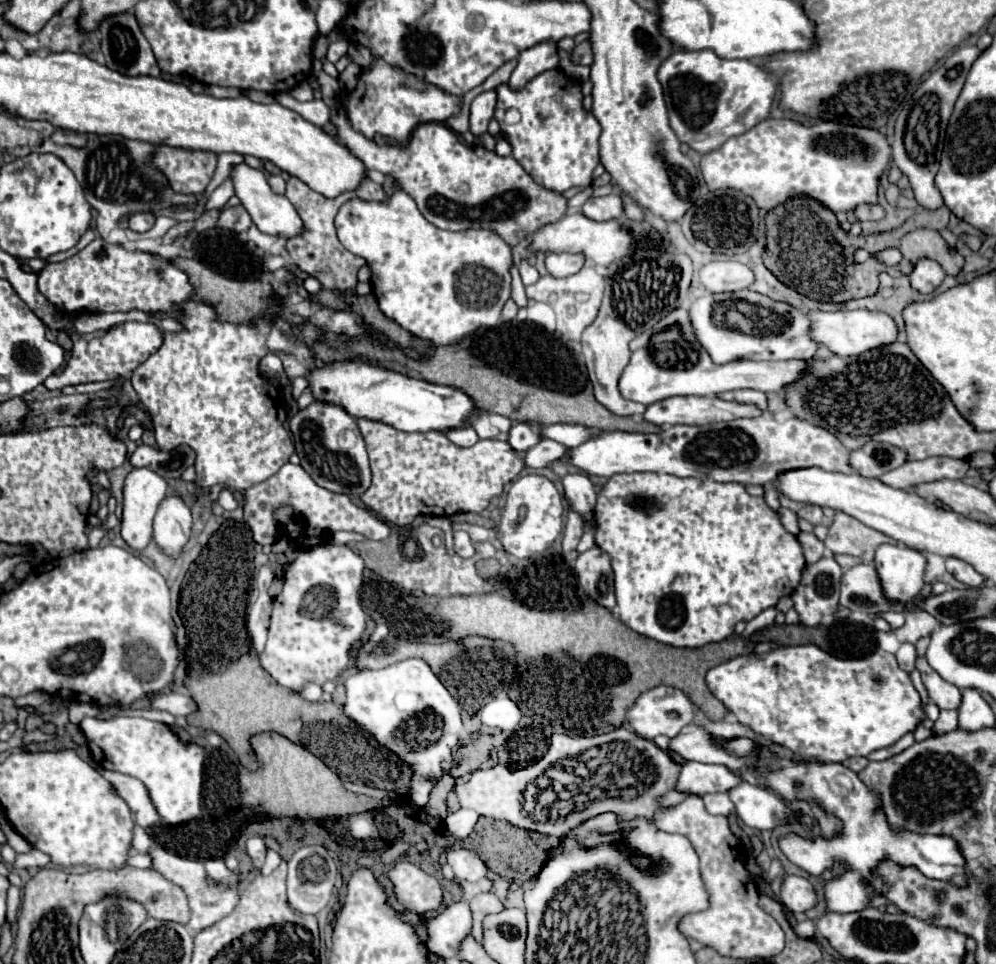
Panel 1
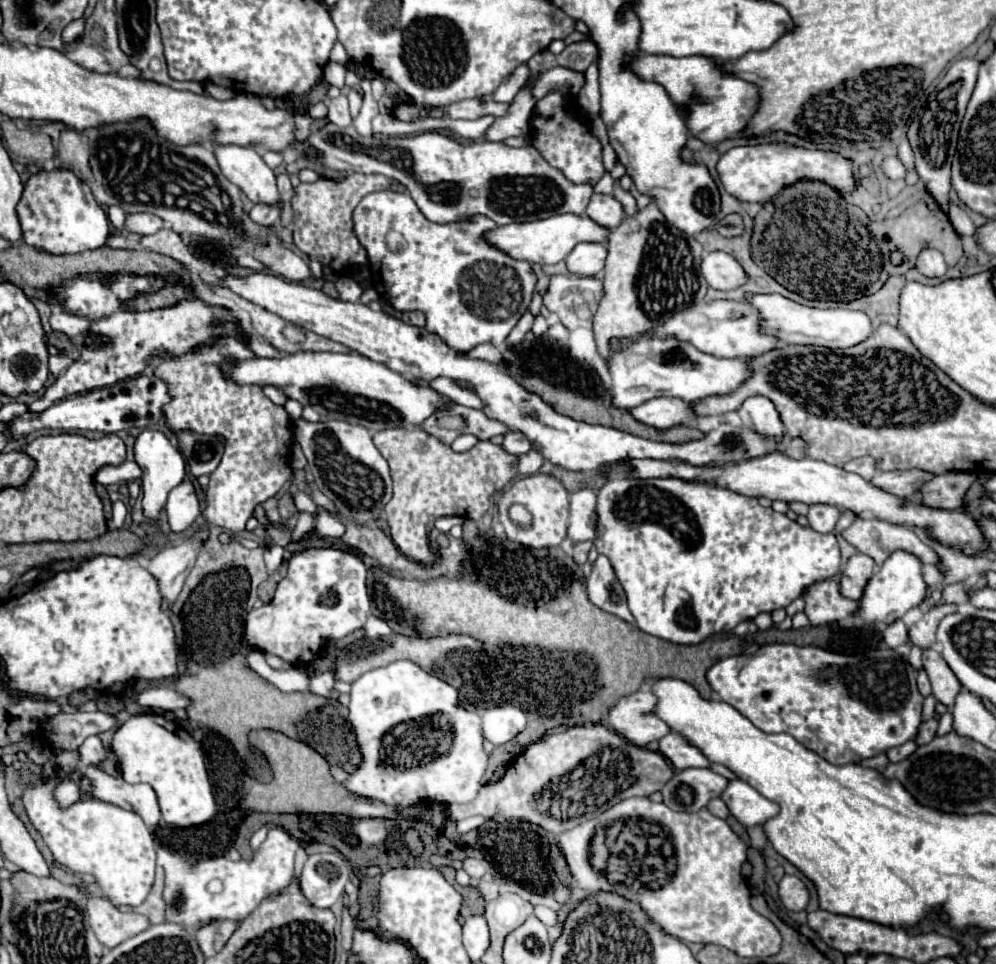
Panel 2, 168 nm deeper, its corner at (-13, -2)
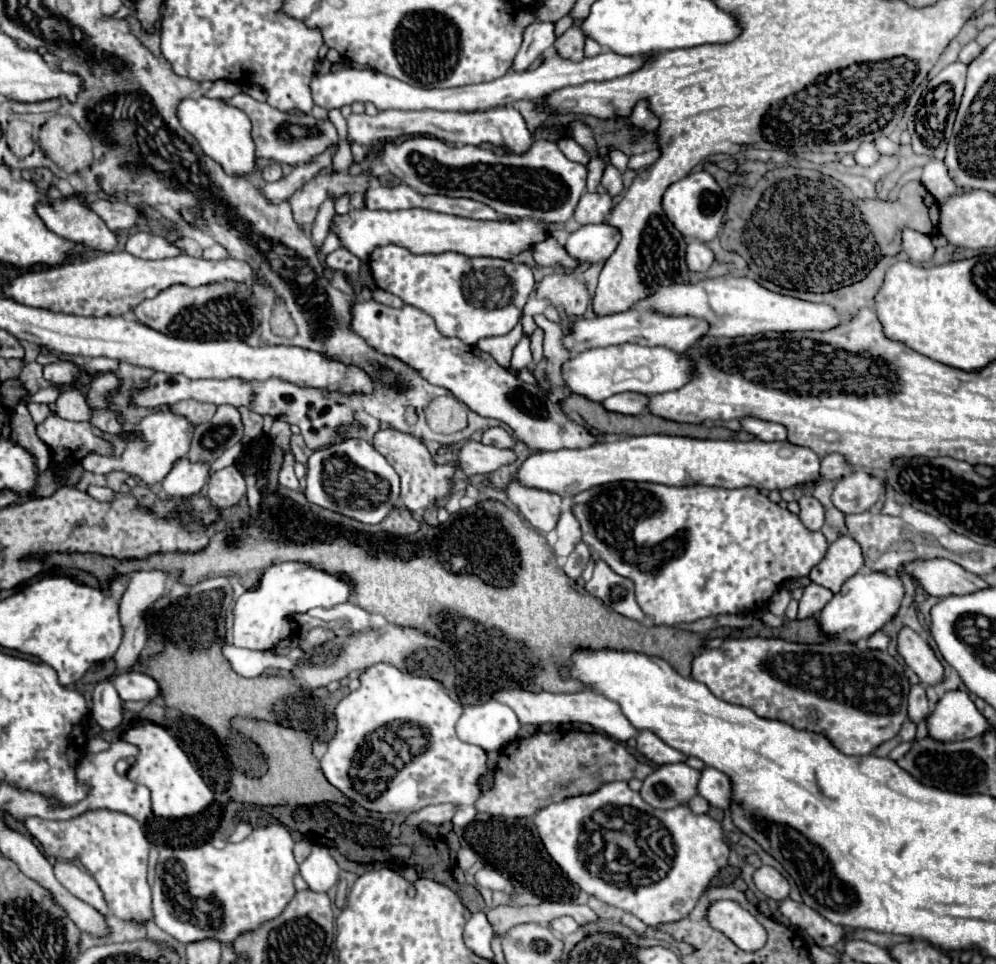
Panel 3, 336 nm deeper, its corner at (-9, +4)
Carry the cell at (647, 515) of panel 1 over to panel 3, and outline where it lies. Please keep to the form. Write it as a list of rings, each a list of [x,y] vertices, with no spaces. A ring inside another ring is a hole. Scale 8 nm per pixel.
[[[614,482],[614,484],[604,484],[604,486],[594,486],[586,492],[580,492],[572,498],[572,512],[576,520],[580,522],[582,528],[582,542],[588,546],[590,556],[604,560],[614,572],[620,576],[626,576],[634,582],[636,586],[636,600],[640,608],[654,620],[654,624],[668,624],[676,626],[680,622],[696,622],[708,616],[718,616],[718,614],[740,614],[740,612],[754,612],[772,598],[772,594],[780,588],[780,584],[788,578],[800,578],[808,576],[810,568],[822,560],[822,552],[826,552],[826,538],[822,532],[806,532],[802,528],[802,522],[798,520],[796,514],[788,512],[786,508],[780,508],[778,504],[770,502],[766,496],[760,494],[758,488],[744,486],[744,488],[714,488],[714,486],[662,486],[662,484],[650,484],[650,482]]]

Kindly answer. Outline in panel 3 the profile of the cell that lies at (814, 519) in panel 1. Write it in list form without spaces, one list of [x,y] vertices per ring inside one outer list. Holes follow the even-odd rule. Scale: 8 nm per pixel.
[[[802,496],[798,500],[800,504],[800,520],[808,530],[820,530],[824,524],[824,508],[814,496]]]

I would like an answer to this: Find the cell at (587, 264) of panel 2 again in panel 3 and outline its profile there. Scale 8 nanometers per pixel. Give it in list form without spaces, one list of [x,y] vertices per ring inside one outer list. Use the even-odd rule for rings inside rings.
[[[606,222],[586,224],[568,236],[566,250],[578,262],[596,264],[600,260],[610,258],[618,242],[620,242],[620,232],[614,226]]]

